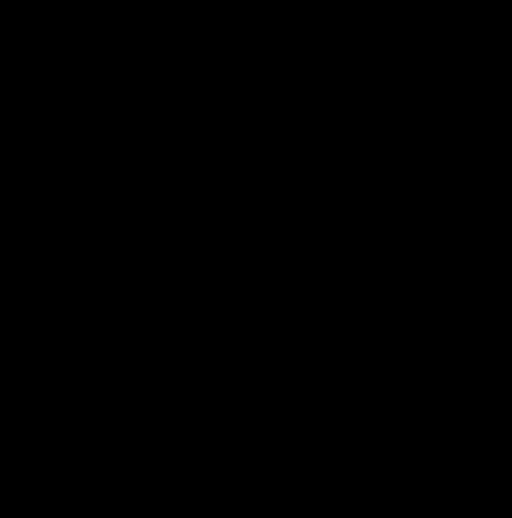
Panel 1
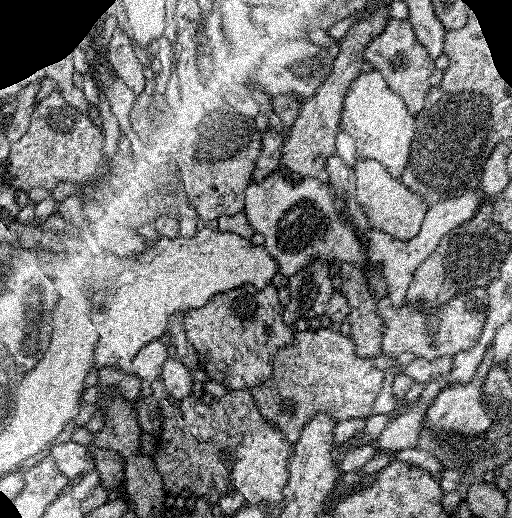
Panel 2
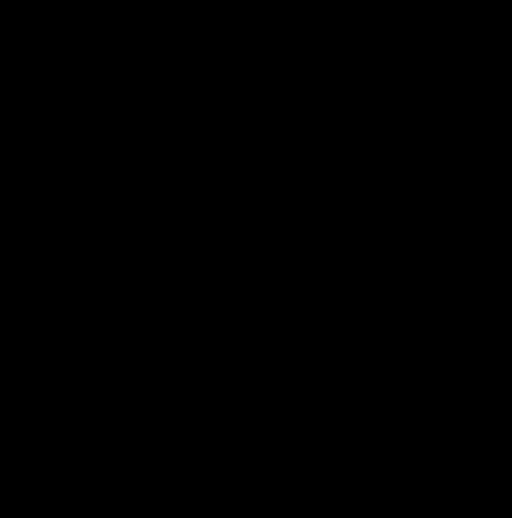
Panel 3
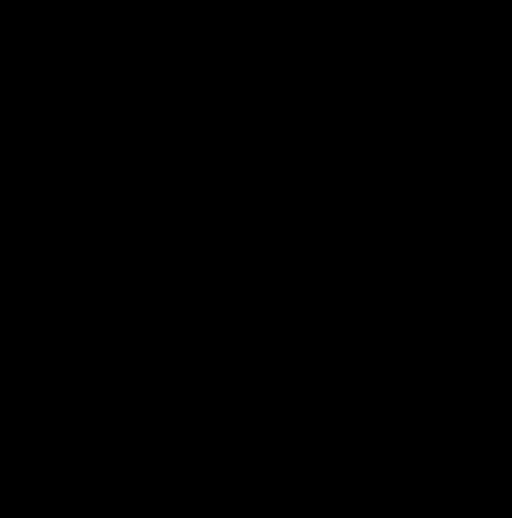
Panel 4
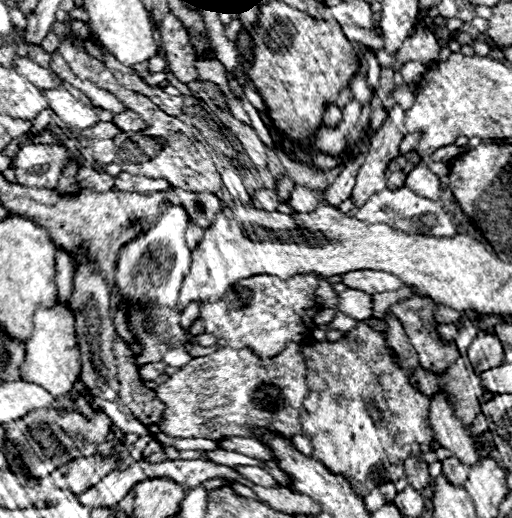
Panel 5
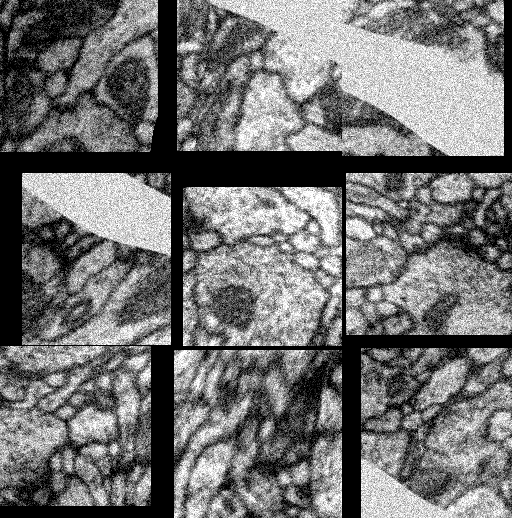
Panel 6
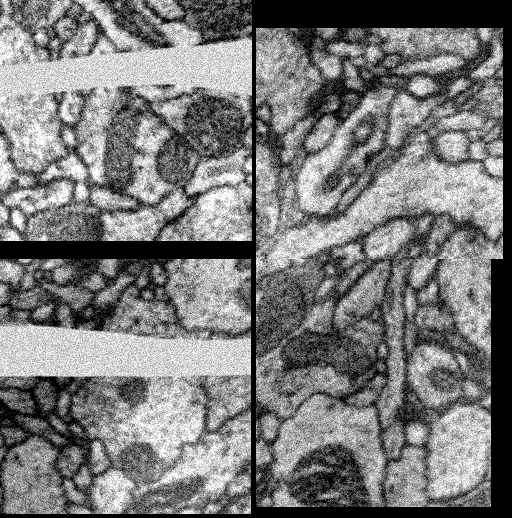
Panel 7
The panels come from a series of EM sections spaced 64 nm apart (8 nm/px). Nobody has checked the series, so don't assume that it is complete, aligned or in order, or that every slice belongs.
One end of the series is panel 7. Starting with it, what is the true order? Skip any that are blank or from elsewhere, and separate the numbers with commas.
7, 2, 5, 6

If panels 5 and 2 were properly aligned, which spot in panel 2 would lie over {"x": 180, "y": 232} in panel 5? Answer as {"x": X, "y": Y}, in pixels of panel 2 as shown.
{"x": 265, "y": 228}

